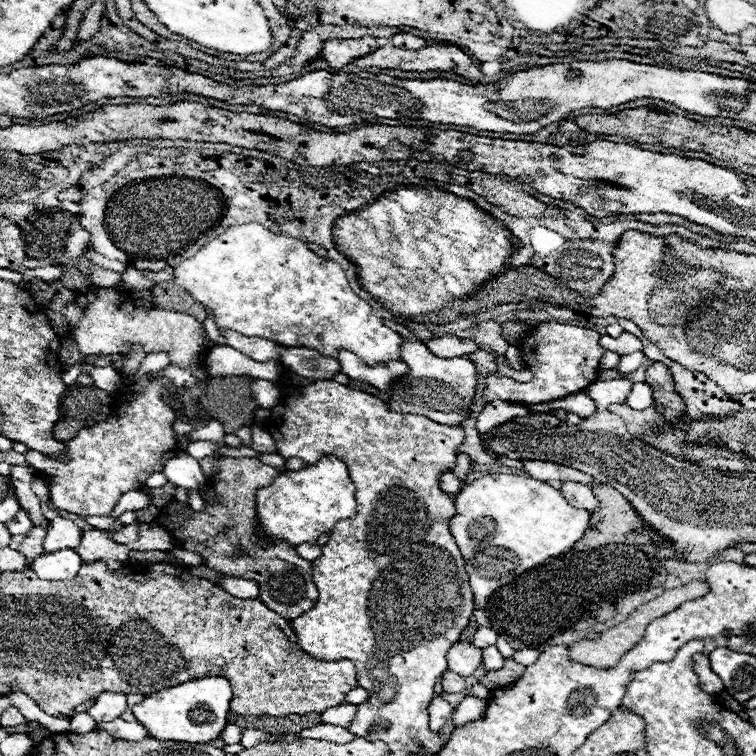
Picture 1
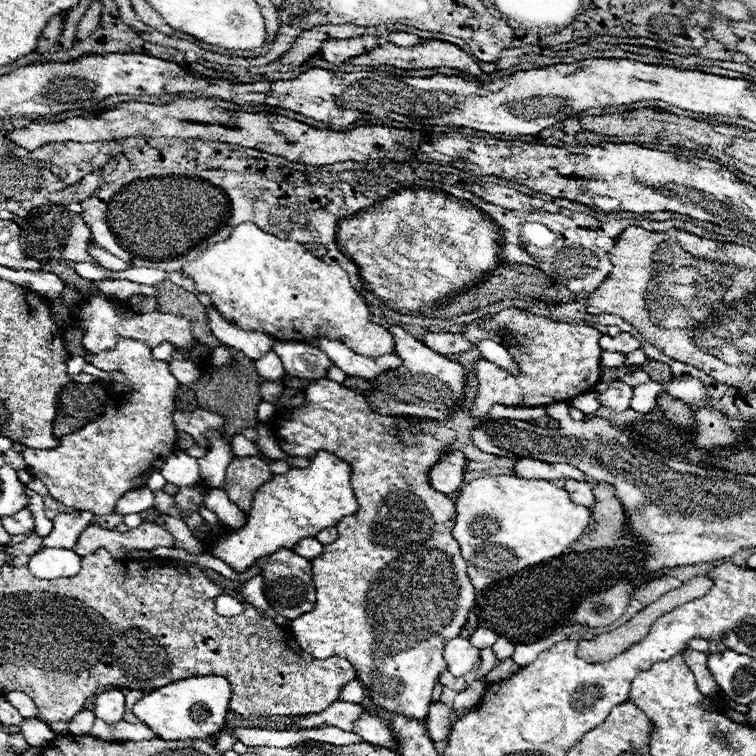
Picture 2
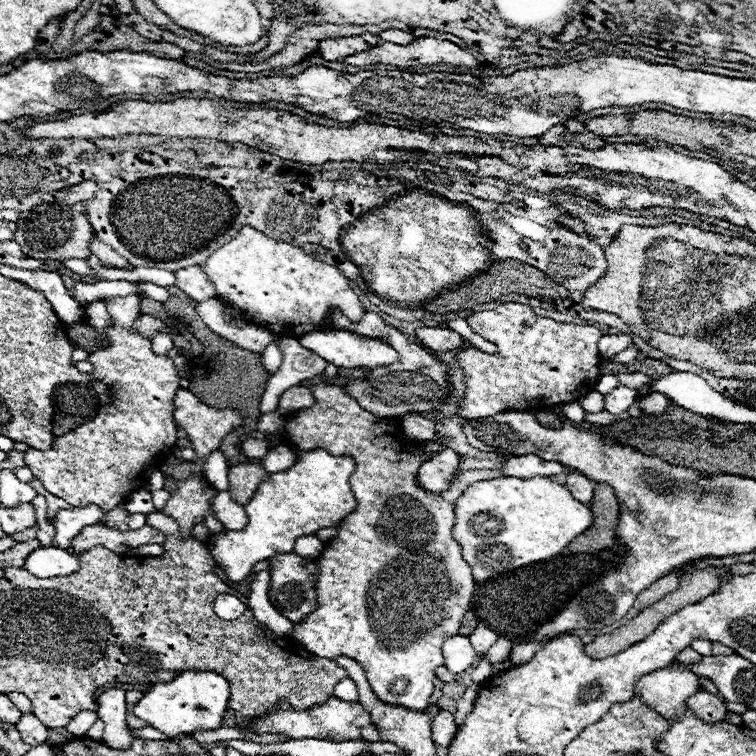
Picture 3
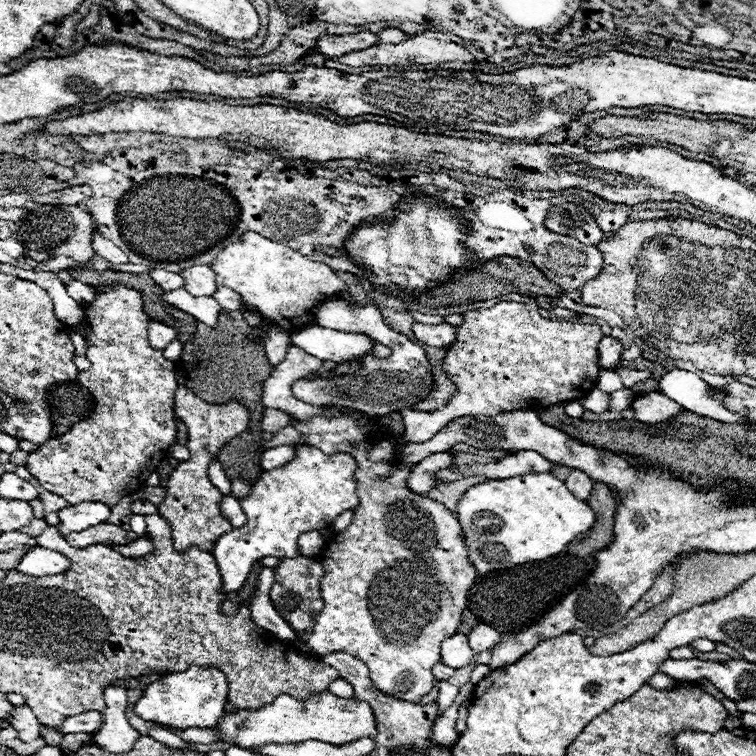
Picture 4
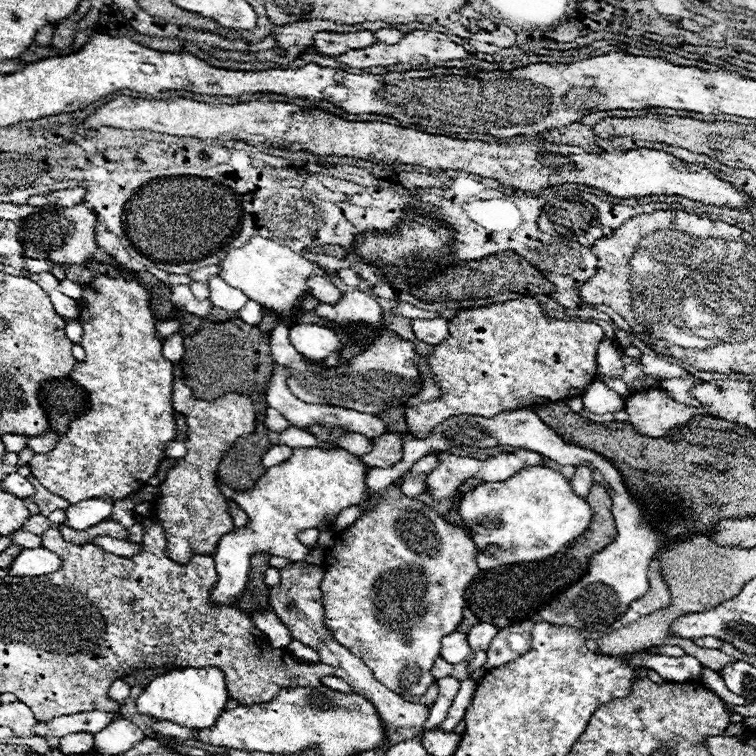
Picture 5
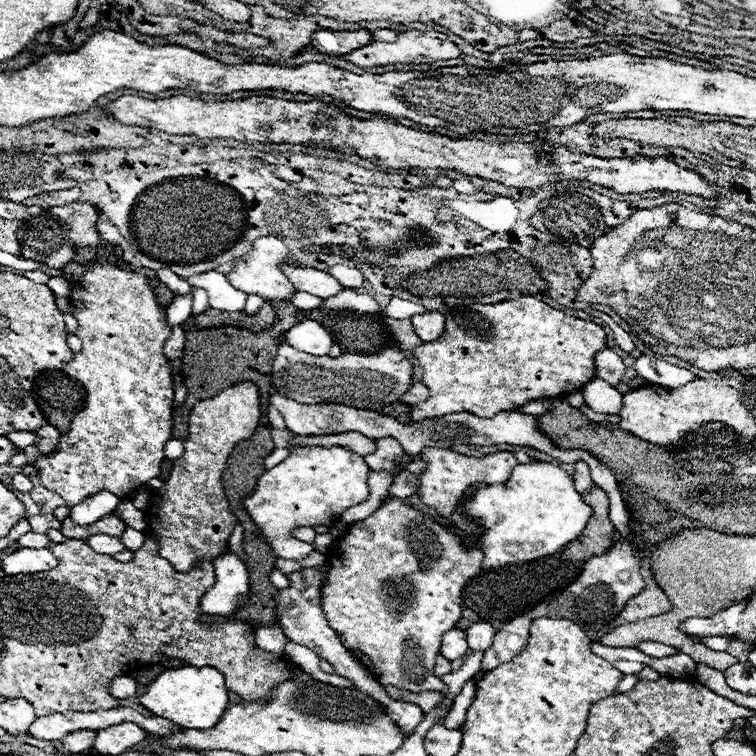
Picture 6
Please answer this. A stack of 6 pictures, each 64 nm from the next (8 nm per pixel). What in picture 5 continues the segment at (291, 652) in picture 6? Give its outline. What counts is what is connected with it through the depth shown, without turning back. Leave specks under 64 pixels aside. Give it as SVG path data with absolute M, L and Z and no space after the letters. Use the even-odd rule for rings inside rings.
M296 640L290 642L286 648L292 652L292 656L294 656L296 660L300 660L300 662L304 662L304 664L314 664L314 662L318 662L318 654L316 654L312 648L308 648L308 646L304 646L304 644L296 642ZM326 676L326 678L322 678L322 682L324 682L328 688L332 688L332 690L344 693L352 691L348 683L344 682L344 680L340 680L340 678L336 678L336 676Z

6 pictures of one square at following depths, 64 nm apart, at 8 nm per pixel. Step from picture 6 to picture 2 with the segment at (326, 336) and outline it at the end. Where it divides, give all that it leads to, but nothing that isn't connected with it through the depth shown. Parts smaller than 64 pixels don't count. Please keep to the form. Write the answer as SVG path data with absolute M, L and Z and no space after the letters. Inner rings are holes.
M314 338L314 340L308 340L306 344L322 350L332 360L332 364L338 366L348 376L360 376L360 378L366 378L366 380L374 380L382 370L402 366L402 360L398 358L398 354L384 354L384 356L378 356L378 358L360 356L354 350L350 350L344 340Z

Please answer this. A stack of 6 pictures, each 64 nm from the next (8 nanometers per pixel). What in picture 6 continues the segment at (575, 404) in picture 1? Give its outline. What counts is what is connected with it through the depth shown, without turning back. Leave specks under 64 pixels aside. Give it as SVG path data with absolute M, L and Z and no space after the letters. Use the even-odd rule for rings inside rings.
M592 378L592 382L582 386L582 394L584 394L586 404L594 412L600 412L600 414L618 414L620 412L622 394L600 378Z

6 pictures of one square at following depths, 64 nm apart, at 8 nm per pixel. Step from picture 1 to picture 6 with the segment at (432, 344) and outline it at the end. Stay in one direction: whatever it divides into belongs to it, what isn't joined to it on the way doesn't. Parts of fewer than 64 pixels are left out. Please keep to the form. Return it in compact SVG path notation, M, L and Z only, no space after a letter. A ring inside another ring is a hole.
M430 310L424 314L416 314L410 318L414 324L414 332L420 336L422 342L432 342L444 332L444 314Z

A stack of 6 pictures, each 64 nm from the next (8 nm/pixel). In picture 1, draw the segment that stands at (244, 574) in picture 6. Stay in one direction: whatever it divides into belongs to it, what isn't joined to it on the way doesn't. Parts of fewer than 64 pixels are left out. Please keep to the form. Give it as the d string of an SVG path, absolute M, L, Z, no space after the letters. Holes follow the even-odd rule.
M330 454L302 470L280 474L270 486L256 492L258 534L266 542L284 540L292 546L316 542L320 534L332 532L338 520L356 516L356 510L354 482L348 476L348 466Z

